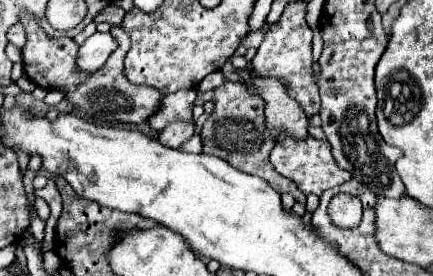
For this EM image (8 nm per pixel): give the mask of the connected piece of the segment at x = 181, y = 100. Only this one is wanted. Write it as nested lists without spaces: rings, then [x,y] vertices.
[[[177,90],[173,94],[163,96],[159,112],[155,112],[149,118],[149,126],[153,130],[161,132],[165,126],[169,126],[175,120],[187,120],[187,122],[191,122],[193,120],[191,112],[193,112],[193,100],[195,98],[197,98],[195,90]]]

